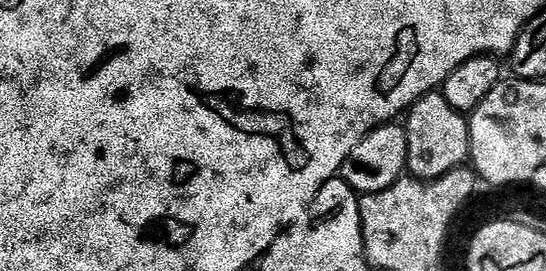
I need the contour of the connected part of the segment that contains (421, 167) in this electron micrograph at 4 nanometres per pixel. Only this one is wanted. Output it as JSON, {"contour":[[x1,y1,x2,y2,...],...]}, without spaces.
{"contour":[[433,91,427,93,425,97,419,97,407,110,406,118,403,122,406,131,406,155,408,156,407,172,418,181,433,181,450,171,461,168,470,157,470,135,468,134,468,117,463,113,454,111,450,103,446,103,443,92]]}

